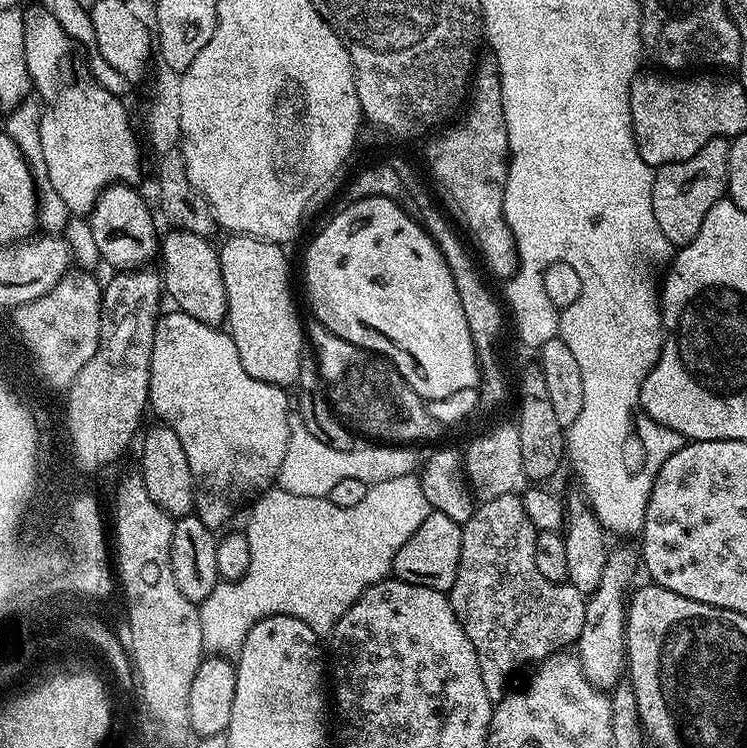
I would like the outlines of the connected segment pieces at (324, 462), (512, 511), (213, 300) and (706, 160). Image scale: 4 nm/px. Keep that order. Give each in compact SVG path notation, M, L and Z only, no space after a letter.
M296 414L292 416L290 442L286 442L286 458L282 458L280 473L276 475L276 484L290 494L307 496L328 496L337 482L346 478L358 478L370 486L378 482L390 482L390 478L411 476L417 471L416 452L412 448L391 448L388 442L368 442L350 450L334 450L326 442L318 442L310 430L306 430L304 419Z
M502 494L502 498L483 501L462 527L462 554L458 562L458 574L450 590L450 599L458 622L462 622L462 630L466 630L466 638L470 638L478 654L482 686L486 686L486 694L496 702L505 691L504 679L511 672L527 664L539 665L547 656L575 645L582 634L582 618L586 618L586 598L574 590L572 584L555 584L542 578L542 573L534 563L537 530L530 522L524 501L519 495Z
M177 228L163 233L158 244L158 260L164 263L162 267L162 288L172 295L177 309L190 318L198 318L198 322L206 322L220 326L228 319L228 303L226 302L226 282L222 278L220 253L217 245L207 236L190 234Z
M719 136L706 142L694 158L661 164L655 169L652 178L654 218L658 218L658 227L672 245L683 246L694 239L698 230L702 230L706 214L710 214L710 206L725 199L728 191L728 145L729 141Z

